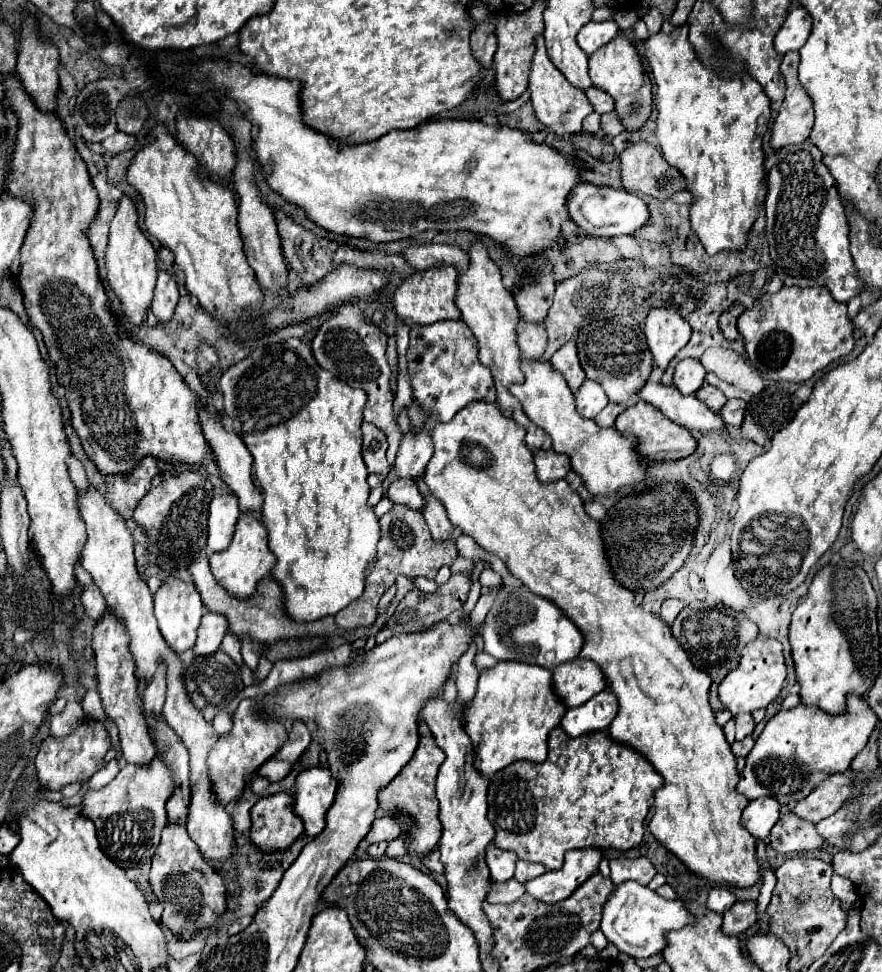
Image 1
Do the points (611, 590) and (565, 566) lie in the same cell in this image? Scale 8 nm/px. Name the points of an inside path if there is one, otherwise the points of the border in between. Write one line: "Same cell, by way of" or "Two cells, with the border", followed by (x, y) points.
Same cell, by way of (604, 579)

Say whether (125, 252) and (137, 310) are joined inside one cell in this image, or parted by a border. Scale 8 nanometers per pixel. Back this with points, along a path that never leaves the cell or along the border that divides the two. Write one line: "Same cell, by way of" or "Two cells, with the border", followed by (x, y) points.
Same cell, by way of (135, 281)

